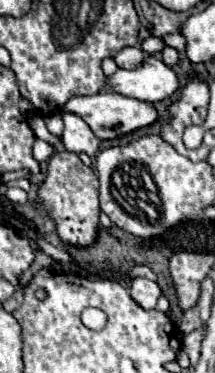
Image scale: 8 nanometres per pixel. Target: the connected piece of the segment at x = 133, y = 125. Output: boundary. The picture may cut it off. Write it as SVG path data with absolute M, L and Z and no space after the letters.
M98 92L92 96L76 96L76 98L70 98L62 106L62 110L80 116L100 140L112 140L112 138L118 138L122 134L130 134L142 126L152 124L158 118L152 104L142 102L142 100L134 100L134 98L126 98L118 92Z

